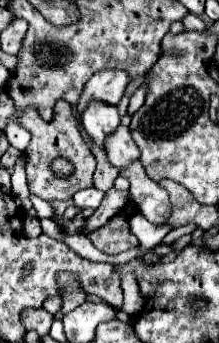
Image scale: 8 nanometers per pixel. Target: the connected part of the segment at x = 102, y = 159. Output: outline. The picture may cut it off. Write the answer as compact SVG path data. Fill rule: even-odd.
M76 113L76 117L78 117L78 121L80 123L80 131L83 139L86 141L88 146L90 147L93 155L97 160L97 168L96 168L96 179L94 179L94 187L96 189L100 189L100 191L108 191L112 185L114 185L114 179L116 179L116 173L118 171L114 171L114 167L108 163L107 154L104 150L100 149L97 145L94 145L92 141L90 141L90 137L82 126L81 115Z

